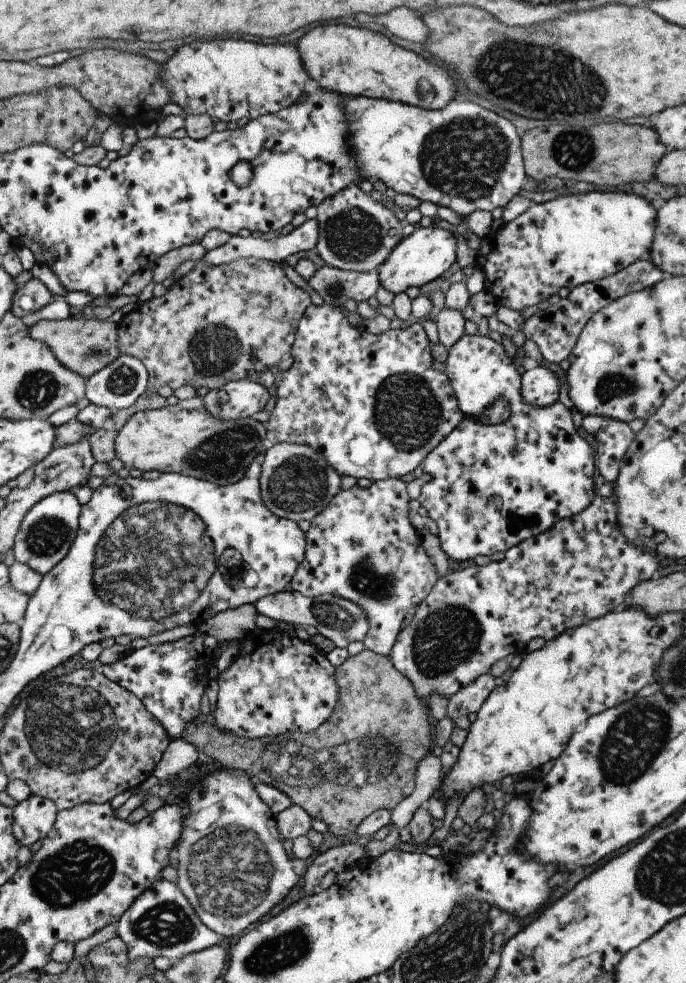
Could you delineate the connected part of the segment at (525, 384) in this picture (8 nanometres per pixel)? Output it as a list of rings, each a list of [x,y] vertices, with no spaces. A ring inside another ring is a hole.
[[[535,367],[521,374],[522,400],[530,406],[546,407],[559,401],[560,382],[545,367]]]

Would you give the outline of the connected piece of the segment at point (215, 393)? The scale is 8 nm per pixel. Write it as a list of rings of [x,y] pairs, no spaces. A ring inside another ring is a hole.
[[[243,379],[211,389],[202,402],[218,420],[241,420],[262,411],[269,399],[268,388],[252,379]]]

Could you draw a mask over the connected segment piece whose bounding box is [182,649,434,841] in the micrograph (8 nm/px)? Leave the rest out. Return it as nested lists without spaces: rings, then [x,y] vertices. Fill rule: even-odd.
[[[363,650],[356,656],[350,656],[343,664],[336,667],[334,670],[336,675],[336,684],[338,684],[338,702],[334,706],[334,712],[326,722],[321,726],[318,726],[314,732],[302,733],[299,731],[287,732],[286,734],[280,734],[278,736],[268,736],[264,738],[244,738],[238,737],[235,734],[224,732],[222,730],[214,730],[214,738],[208,737],[208,724],[212,722],[202,722],[196,724],[196,721],[186,724],[186,730],[182,734],[182,739],[186,740],[189,744],[192,744],[197,750],[202,750],[208,758],[212,758],[212,761],[226,769],[236,769],[245,773],[250,778],[259,781],[263,784],[273,785],[278,788],[280,792],[286,794],[293,805],[300,806],[303,810],[308,812],[308,815],[312,819],[320,819],[328,825],[328,830],[332,832],[336,837],[341,840],[347,840],[355,834],[358,826],[361,822],[376,810],[393,810],[398,803],[402,802],[405,798],[408,798],[415,788],[415,774],[418,763],[428,756],[429,751],[432,750],[433,736],[433,721],[431,714],[429,713],[427,701],[416,696],[416,692],[410,684],[410,680],[406,676],[402,676],[400,672],[392,665],[389,656],[383,656],[374,653],[370,650]]]

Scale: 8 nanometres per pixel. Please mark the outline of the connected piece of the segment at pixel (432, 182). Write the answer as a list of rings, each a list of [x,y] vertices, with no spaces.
[[[343,95],[341,100],[351,156],[357,165],[359,176],[364,180],[382,180],[387,188],[392,188],[397,193],[415,196],[422,202],[434,202],[438,207],[447,206],[463,215],[504,208],[518,195],[526,180],[520,136],[514,124],[478,104],[452,100],[448,106],[432,110],[362,95],[353,98]]]

